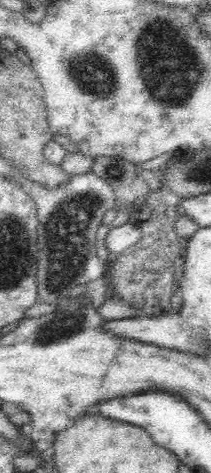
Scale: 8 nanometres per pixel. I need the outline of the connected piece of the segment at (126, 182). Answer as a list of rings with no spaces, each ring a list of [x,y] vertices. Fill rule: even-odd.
[[[108,157],[92,158],[91,171],[101,177],[112,189],[118,200],[118,207],[123,203],[133,203],[136,211],[145,203],[150,188],[142,179],[140,165],[118,165]]]

